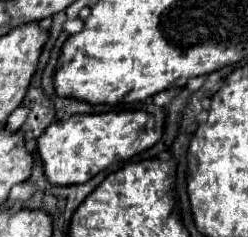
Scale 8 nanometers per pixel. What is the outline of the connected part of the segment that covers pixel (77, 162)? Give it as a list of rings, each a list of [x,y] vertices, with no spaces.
[[[156,107],[156,111],[108,111],[92,115],[74,115],[64,121],[52,123],[38,139],[38,151],[44,161],[46,177],[54,185],[86,183],[96,173],[116,167],[134,155],[154,147],[164,135],[166,111]]]

